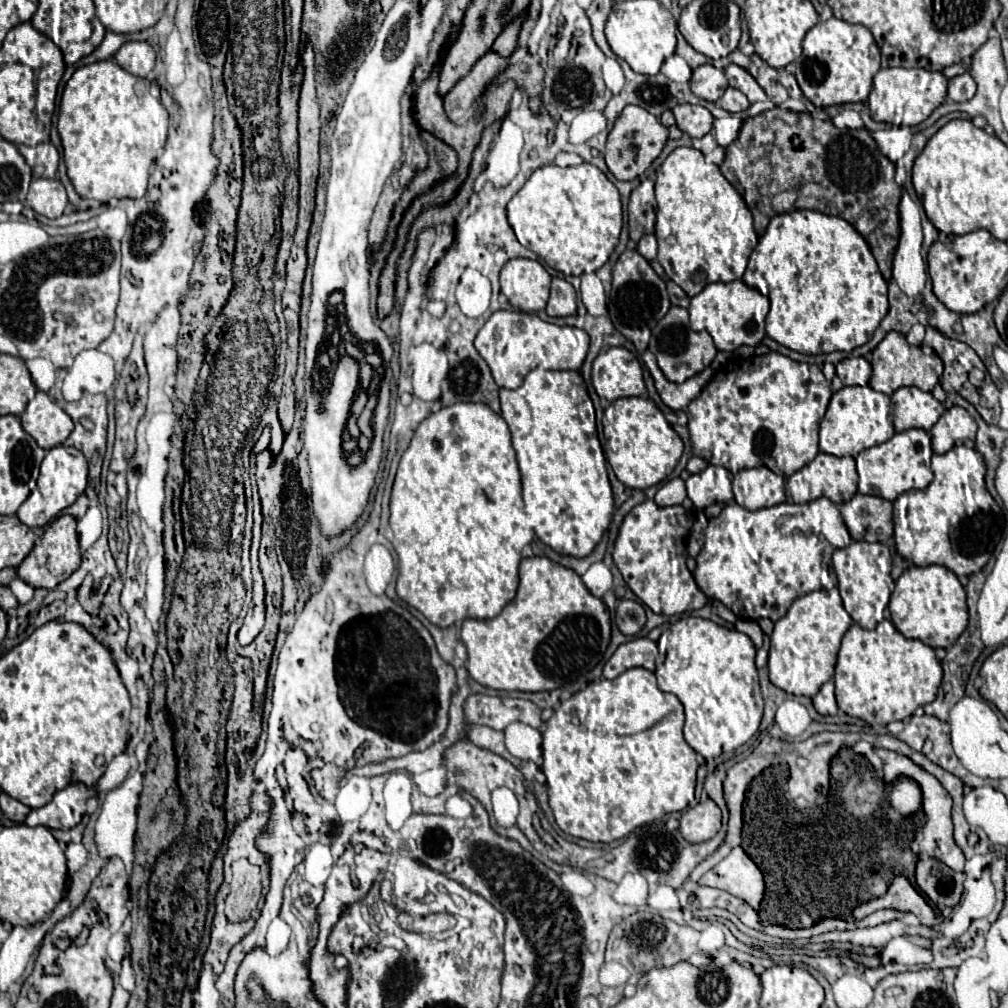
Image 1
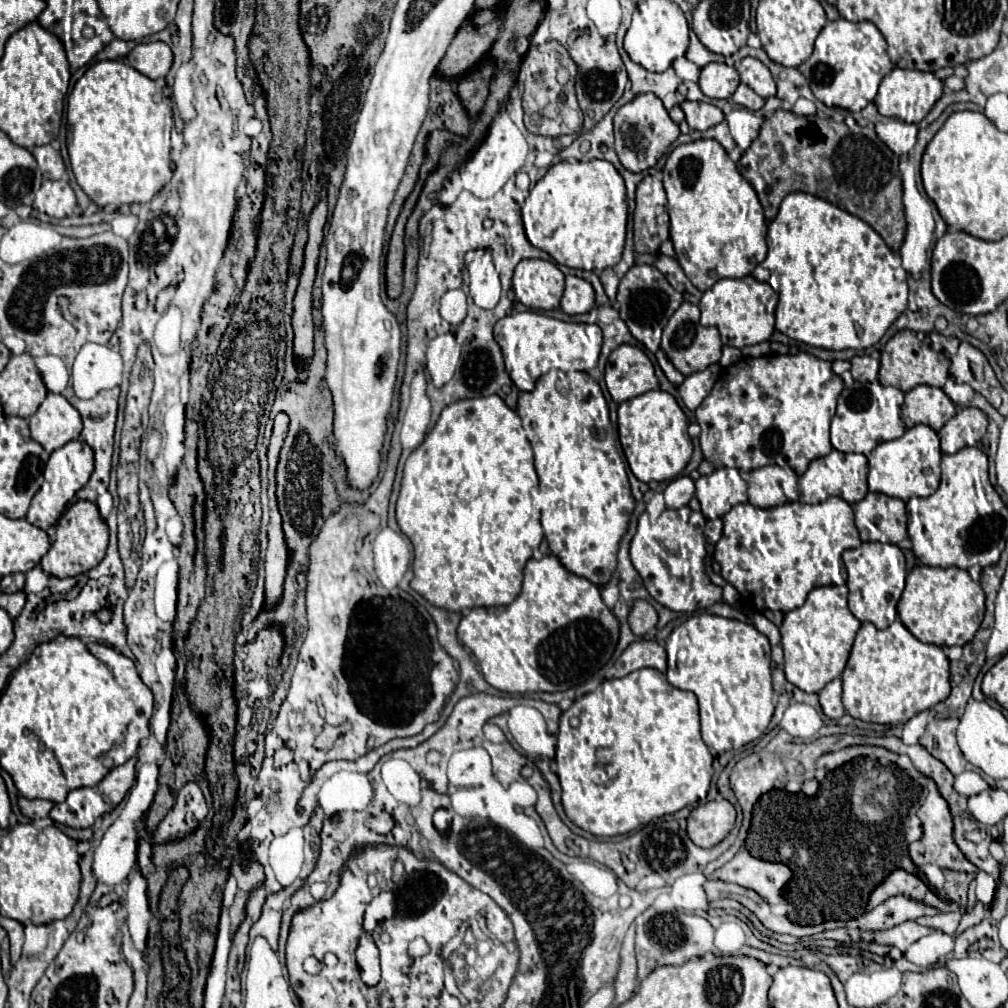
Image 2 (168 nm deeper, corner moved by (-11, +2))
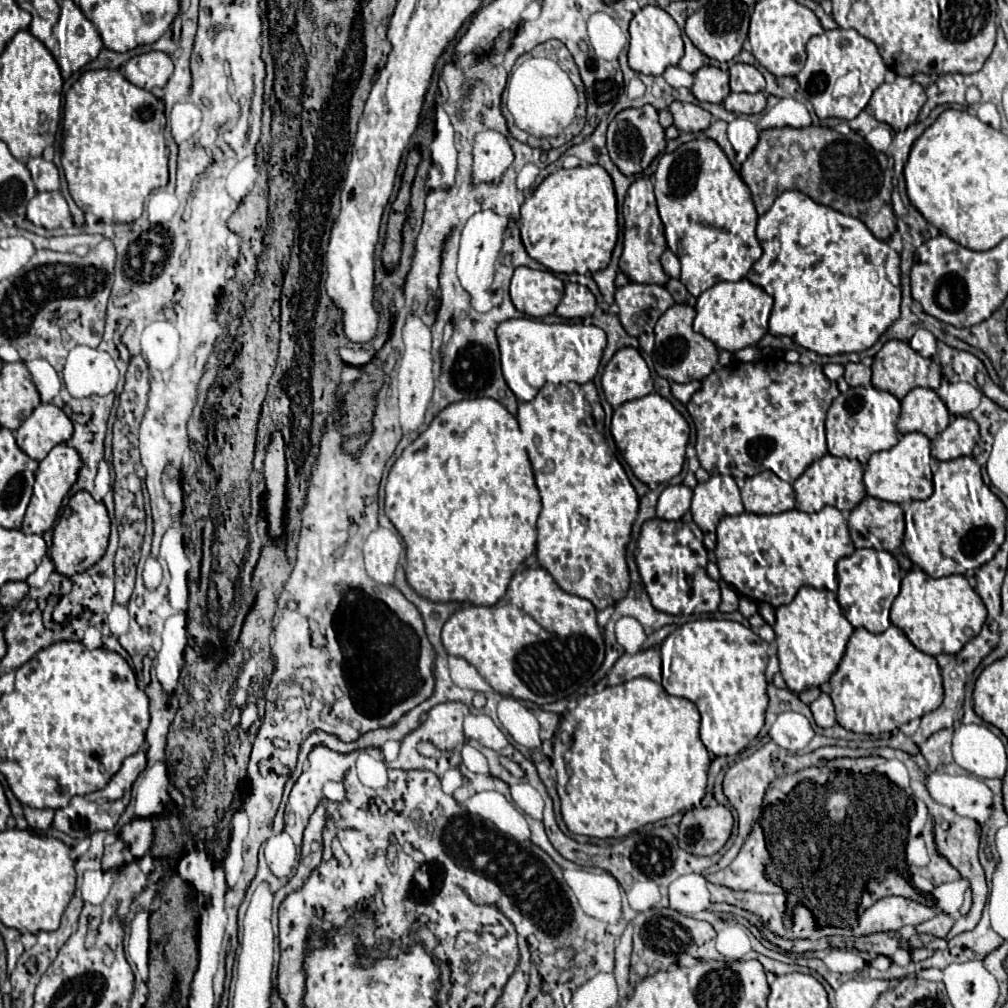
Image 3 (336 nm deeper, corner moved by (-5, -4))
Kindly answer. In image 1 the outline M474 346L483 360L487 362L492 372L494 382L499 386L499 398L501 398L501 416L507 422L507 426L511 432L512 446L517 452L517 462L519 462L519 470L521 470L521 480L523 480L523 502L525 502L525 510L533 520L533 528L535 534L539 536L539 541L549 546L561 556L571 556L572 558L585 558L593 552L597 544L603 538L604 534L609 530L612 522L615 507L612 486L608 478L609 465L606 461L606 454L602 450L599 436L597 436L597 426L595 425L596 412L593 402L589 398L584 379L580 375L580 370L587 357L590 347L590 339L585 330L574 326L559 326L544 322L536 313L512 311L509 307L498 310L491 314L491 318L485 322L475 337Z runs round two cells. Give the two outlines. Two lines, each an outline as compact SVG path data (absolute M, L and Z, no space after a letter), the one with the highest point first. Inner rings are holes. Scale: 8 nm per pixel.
M505 307L491 314L491 318L485 322L485 325L480 328L475 337L474 346L489 365L497 386L499 388L516 389L523 384L527 374L534 368L544 367L555 371L580 371L589 351L590 339L583 329L551 324L541 320L536 313L512 311L509 307Z
M544 367L534 368L527 374L523 384L516 389L499 389L499 398L501 398L501 416L507 422L507 426L511 432L512 446L517 452L517 462L519 462L519 470L521 470L521 480L523 480L523 502L525 502L525 510L533 520L533 528L535 534L539 536L539 541L549 546L561 556L571 556L572 558L585 558L593 552L597 544L603 538L604 534L609 530L612 522L615 507L612 486L608 478L609 465L606 461L606 454L602 450L599 436L597 436L597 426L595 425L596 412L593 402L589 398L584 379L580 375L580 371L561 370L555 371Z

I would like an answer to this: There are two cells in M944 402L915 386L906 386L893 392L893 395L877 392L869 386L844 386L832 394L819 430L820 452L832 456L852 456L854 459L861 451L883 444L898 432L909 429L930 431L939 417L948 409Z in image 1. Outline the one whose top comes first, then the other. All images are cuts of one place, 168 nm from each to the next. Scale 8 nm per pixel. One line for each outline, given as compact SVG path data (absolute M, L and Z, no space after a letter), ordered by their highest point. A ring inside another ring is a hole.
M844 386L832 394L821 420L818 434L820 452L856 459L861 451L883 444L895 434L890 395L877 392L869 386Z
M915 386L899 388L890 395L891 412L895 432L909 429L930 431L939 417L948 409L944 402Z

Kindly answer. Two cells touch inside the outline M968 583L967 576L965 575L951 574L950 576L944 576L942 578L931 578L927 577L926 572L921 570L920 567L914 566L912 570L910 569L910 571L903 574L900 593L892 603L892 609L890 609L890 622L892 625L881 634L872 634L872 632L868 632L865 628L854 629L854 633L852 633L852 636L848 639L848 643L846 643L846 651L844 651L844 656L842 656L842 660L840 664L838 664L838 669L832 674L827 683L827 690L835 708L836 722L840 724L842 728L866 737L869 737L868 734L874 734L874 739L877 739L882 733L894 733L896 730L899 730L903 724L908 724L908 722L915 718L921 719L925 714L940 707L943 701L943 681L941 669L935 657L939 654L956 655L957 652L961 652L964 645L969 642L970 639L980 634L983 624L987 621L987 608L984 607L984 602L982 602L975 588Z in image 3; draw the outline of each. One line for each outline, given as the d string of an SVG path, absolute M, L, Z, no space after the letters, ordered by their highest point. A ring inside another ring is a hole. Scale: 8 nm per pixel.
M920 567L903 574L900 593L896 596L890 609L890 622L893 626L900 628L908 637L908 640L925 654L937 657L939 654L956 655L961 652L964 645L970 639L980 634L980 630L987 621L987 608L984 607L980 596L970 584L967 576L951 574L942 578L927 577L926 572Z
M893 625L881 634L872 634L865 628L854 629L846 643L846 651L838 669L827 683L827 690L834 704L836 722L845 730L866 737L869 737L868 734L874 734L874 739L882 733L894 733L903 724L908 724L915 718L921 719L925 714L940 707L943 701L943 681L936 658L918 650L908 640L904 631Z

